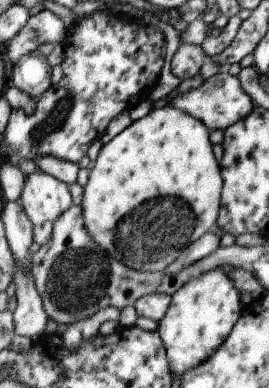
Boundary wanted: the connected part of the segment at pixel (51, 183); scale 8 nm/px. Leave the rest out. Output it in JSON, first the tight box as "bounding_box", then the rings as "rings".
{"bounding_box":[17,169,72,245],"rings":[[[39,169],[24,175],[17,201],[31,223],[32,242],[39,245],[49,240],[53,221],[72,204],[68,186]]]}

